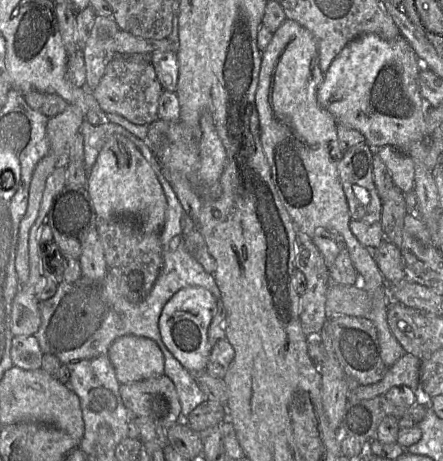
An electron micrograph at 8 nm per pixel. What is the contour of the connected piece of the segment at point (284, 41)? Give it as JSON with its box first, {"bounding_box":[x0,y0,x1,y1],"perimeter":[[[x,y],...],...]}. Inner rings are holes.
{"bounding_box":[255,18,405,368],"perimeter":[[[286,18],[262,52],[255,96],[261,144],[272,181],[297,231],[310,239],[319,228],[342,236],[360,284],[371,294],[372,308],[368,317],[377,330],[380,358],[389,368],[405,351],[387,323],[387,306],[392,299],[386,281],[374,258],[349,227],[351,216],[337,172],[343,153],[338,144],[336,121],[317,100],[317,90],[323,77],[315,37],[296,21]]]}

